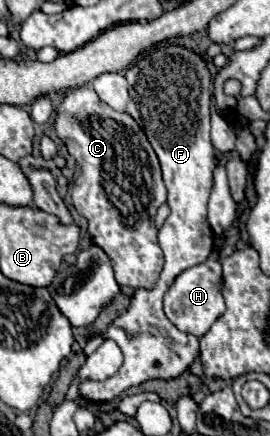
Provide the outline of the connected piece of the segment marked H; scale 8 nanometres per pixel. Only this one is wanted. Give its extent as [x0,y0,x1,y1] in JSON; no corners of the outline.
[164,251,226,337]

